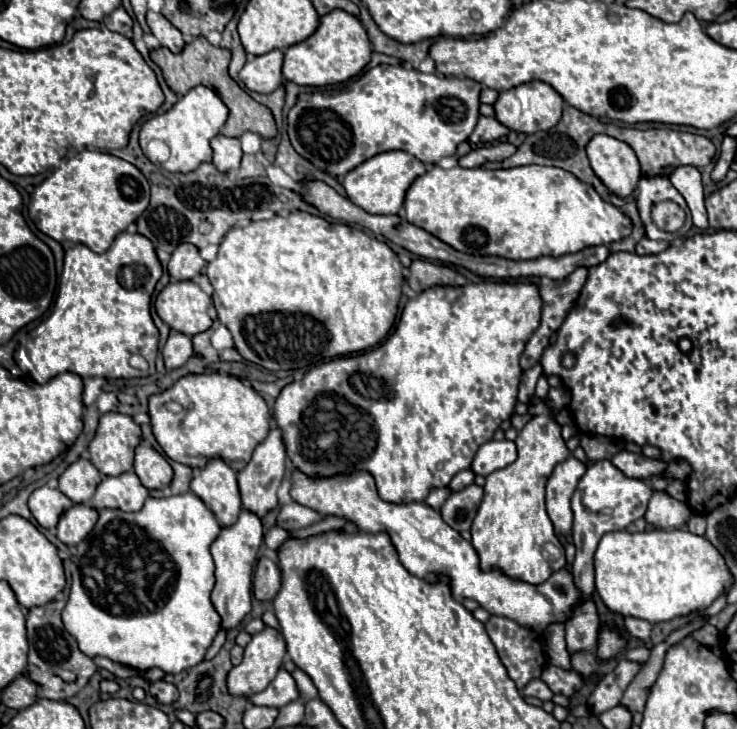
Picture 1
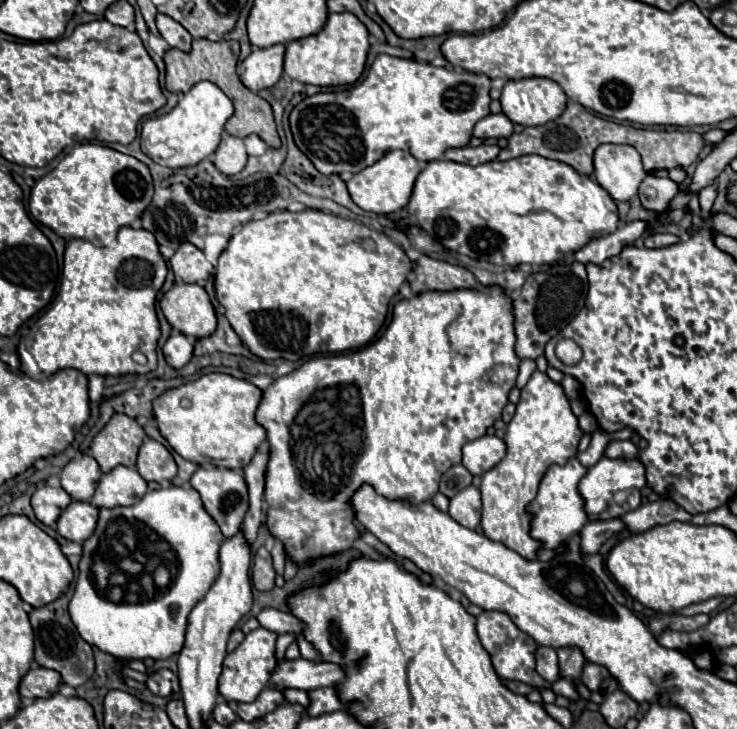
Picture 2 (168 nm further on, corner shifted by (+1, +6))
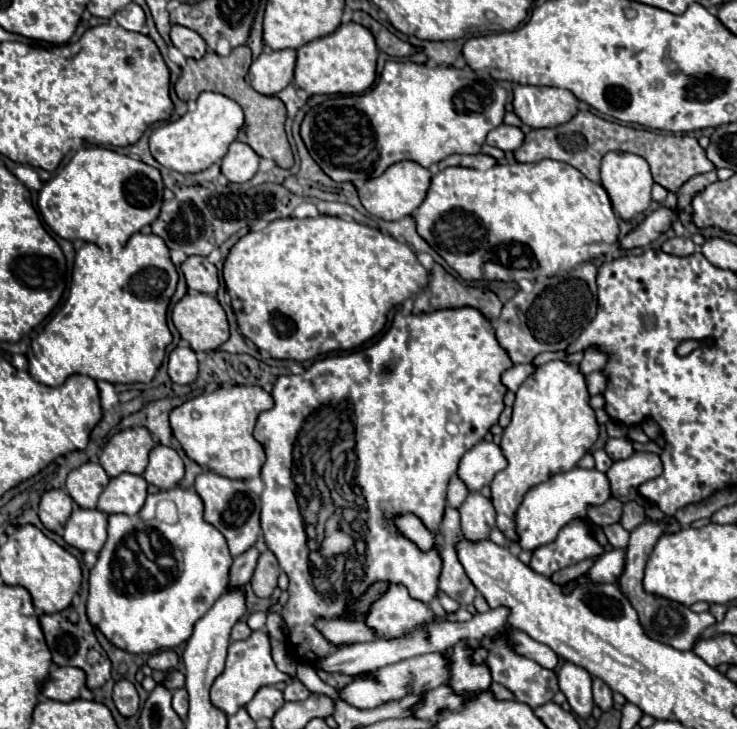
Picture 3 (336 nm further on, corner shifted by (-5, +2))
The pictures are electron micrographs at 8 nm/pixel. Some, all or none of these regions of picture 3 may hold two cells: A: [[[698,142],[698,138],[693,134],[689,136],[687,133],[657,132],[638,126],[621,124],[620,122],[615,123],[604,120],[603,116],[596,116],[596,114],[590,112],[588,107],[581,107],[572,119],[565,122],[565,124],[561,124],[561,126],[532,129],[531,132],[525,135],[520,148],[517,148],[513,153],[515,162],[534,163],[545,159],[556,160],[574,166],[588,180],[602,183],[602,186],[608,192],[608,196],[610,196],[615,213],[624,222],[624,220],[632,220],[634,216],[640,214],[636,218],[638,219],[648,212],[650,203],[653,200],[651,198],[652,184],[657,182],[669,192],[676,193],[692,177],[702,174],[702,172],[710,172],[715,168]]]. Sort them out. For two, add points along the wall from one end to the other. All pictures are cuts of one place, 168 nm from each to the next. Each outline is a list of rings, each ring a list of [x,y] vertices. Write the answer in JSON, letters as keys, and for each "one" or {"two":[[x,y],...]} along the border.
{"A":{"two":[[601,182],[600,160],[610,150],[630,151],[641,155],[648,164],[655,182]]}}

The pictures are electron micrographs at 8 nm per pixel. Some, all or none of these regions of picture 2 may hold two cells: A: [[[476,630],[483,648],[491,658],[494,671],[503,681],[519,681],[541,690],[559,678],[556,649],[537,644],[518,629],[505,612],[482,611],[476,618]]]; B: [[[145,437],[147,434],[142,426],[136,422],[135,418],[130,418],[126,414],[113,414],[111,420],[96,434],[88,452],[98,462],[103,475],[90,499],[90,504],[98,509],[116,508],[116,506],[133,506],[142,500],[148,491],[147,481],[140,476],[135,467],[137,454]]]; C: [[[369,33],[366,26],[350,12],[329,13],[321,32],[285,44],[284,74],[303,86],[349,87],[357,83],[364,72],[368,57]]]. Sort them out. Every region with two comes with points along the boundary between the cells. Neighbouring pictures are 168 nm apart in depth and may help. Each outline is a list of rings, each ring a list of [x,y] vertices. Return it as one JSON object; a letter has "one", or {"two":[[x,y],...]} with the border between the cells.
{"A":{"two":[[538,644],[535,647],[534,653],[535,671],[549,684]]},"B":{"two":[[134,468],[120,464],[103,473]]},"C":"one"}

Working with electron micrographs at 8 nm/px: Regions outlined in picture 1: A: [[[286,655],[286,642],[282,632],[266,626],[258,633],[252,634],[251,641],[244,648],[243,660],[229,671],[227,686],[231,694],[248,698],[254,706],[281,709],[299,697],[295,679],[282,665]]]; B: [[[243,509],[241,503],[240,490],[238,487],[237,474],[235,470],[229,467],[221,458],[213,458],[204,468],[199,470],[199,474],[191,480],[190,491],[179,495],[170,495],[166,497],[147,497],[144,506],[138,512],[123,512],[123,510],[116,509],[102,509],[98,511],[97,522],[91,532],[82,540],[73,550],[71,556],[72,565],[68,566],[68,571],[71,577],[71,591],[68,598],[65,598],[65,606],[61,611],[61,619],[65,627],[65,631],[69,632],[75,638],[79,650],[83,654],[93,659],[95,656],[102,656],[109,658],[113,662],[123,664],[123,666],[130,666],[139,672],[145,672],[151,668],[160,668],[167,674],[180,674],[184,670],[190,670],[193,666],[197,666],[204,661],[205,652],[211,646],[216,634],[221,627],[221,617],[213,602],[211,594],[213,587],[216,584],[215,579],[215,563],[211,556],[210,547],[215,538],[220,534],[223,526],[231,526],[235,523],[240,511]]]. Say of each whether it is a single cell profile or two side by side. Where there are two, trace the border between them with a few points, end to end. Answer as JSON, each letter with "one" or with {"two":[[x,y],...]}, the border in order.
{"A":{"two":[[281,666],[263,689],[251,693],[247,697]]},"B":{"two":[[190,491],[202,501],[222,526]]}}

